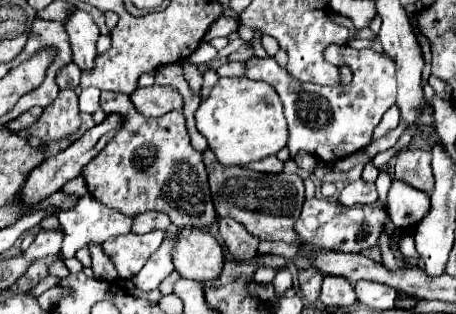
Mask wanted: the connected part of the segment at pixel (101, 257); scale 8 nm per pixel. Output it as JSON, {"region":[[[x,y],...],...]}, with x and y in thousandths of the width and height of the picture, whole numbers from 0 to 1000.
{"region":[[[224,780],[197,787],[197,812],[202,812],[202,863],[206,863],[211,889],[228,889],[228,895],[259,889],[259,863],[254,863],[250,838],[241,838],[237,812],[224,799]]]}

